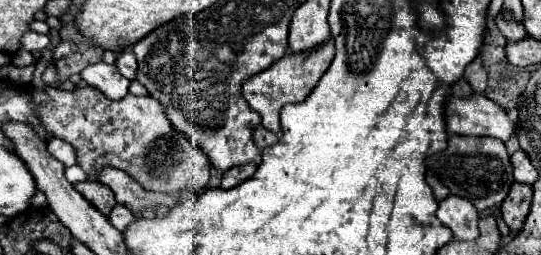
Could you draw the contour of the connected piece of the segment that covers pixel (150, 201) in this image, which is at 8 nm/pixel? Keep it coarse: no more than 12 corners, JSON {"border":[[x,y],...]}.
{"border":[[115,167],[93,179],[111,187],[117,203],[141,213],[149,205],[173,207],[169,195],[145,191]]}

